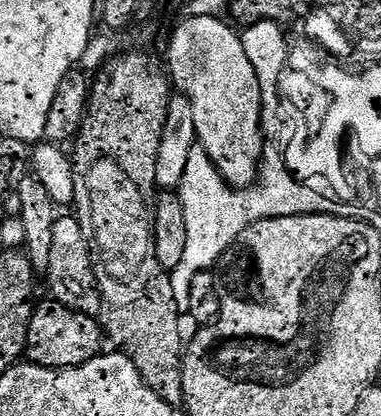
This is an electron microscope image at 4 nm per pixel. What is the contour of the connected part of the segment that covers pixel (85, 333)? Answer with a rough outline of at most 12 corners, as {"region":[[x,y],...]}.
{"region":[[61,302],[31,309],[26,359],[76,368],[100,355],[102,327]]}

